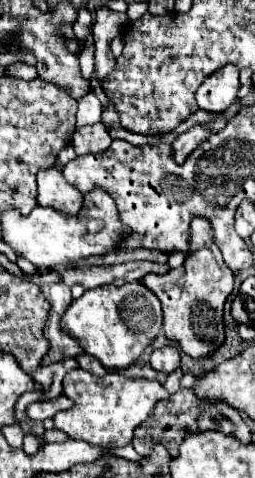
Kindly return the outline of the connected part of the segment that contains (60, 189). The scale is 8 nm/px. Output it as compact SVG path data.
M50 167L38 175L38 195L36 201L42 207L54 207L64 215L76 215L82 209L84 195L72 187L62 171Z

